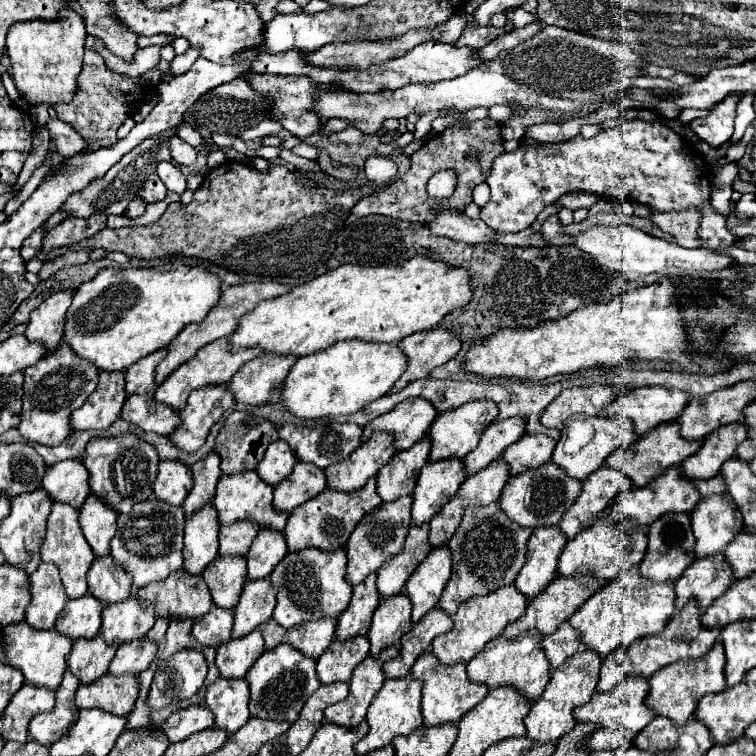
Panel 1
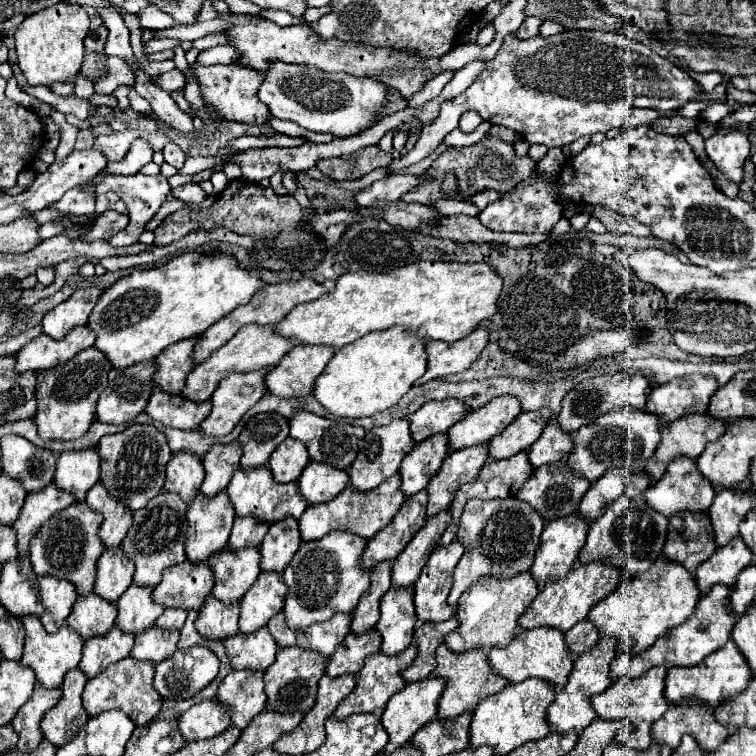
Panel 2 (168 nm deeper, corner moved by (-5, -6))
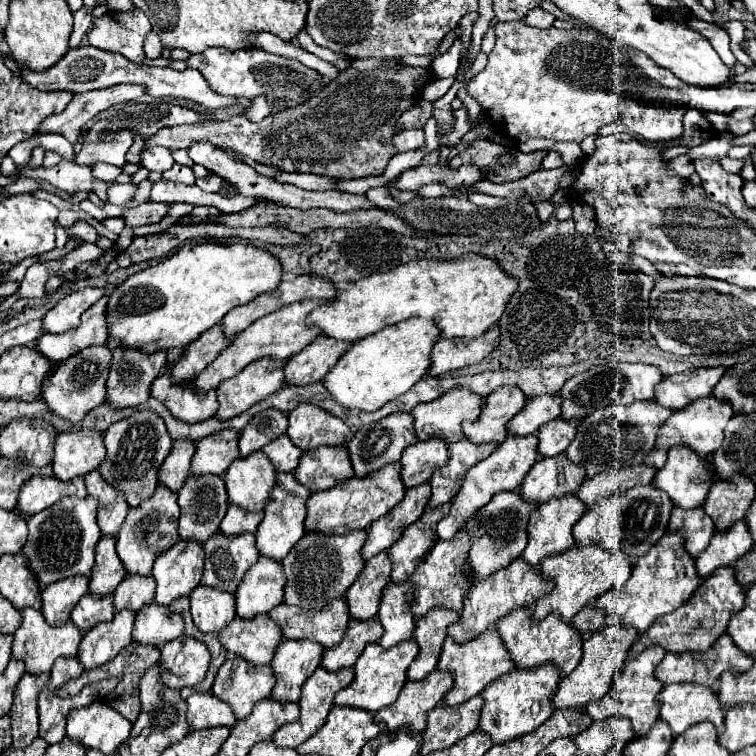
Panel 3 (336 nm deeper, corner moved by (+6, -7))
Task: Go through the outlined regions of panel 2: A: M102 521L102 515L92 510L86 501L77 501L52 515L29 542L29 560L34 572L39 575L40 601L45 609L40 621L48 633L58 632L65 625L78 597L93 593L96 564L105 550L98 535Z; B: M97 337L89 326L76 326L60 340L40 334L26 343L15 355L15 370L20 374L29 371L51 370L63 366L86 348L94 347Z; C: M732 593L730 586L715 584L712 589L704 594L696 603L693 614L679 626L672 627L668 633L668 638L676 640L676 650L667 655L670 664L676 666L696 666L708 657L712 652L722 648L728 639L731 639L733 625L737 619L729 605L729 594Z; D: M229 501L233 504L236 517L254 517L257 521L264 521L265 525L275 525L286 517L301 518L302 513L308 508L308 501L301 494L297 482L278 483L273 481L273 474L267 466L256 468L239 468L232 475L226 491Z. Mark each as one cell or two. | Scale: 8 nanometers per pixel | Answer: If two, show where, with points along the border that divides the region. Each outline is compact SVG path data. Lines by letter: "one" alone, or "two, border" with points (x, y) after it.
A: two, border (39, 575), (47, 574), (69, 580), (75, 586), (76, 593), (79, 596)
B: one
C: one
D: one

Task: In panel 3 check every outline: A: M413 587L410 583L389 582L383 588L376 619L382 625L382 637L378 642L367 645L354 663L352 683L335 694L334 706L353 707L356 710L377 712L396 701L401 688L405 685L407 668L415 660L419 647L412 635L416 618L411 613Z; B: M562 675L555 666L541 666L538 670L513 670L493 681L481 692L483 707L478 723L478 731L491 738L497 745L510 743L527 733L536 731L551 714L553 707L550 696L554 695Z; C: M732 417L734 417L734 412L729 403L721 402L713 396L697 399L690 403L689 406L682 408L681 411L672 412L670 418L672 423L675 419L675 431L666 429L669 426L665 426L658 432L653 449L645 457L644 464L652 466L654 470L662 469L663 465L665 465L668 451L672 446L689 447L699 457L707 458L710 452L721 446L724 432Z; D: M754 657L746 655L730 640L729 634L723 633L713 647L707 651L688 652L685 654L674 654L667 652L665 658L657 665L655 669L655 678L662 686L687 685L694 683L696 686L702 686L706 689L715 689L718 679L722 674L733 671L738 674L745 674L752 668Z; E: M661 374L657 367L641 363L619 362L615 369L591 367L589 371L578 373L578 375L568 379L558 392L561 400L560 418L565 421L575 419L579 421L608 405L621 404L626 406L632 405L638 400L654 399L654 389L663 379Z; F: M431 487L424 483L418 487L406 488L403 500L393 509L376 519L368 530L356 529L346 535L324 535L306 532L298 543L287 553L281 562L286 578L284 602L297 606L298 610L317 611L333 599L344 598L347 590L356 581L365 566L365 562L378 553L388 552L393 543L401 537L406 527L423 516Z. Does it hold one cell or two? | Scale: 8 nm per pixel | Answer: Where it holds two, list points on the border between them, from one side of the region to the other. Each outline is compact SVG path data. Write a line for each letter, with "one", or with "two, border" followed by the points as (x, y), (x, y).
A: two, border (411, 638), (389, 648), (384, 648), (378, 641)
B: one
C: one
D: one
E: one
F: two, border (367, 530), (366, 539), (359, 551), (365, 561)

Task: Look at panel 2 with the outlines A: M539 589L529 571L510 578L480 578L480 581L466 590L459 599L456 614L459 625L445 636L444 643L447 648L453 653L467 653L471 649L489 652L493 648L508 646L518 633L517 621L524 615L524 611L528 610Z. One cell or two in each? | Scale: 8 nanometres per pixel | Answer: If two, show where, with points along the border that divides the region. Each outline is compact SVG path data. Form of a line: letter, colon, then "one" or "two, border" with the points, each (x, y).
A: one

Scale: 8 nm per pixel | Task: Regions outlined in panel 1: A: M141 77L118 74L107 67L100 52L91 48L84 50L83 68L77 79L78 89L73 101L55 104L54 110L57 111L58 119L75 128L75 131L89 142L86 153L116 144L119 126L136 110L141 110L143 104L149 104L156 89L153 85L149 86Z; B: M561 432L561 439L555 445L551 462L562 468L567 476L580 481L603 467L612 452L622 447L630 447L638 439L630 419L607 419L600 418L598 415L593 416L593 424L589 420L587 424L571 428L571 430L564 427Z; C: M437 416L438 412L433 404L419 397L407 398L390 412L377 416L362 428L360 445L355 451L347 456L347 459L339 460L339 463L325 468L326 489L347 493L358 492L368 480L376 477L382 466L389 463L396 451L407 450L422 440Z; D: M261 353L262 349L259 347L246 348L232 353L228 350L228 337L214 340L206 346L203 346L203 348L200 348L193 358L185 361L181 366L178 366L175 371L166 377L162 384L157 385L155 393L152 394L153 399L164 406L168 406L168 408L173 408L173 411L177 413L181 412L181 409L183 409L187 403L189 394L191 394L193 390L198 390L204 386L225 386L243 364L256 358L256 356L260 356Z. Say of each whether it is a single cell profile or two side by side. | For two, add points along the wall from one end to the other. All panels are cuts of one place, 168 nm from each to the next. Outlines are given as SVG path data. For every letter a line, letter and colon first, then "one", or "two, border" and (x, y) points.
A: one
B: one
C: two, border (360, 443), (364, 442), (375, 431), (383, 431), (392, 437), (391, 445), (396, 450)
D: one

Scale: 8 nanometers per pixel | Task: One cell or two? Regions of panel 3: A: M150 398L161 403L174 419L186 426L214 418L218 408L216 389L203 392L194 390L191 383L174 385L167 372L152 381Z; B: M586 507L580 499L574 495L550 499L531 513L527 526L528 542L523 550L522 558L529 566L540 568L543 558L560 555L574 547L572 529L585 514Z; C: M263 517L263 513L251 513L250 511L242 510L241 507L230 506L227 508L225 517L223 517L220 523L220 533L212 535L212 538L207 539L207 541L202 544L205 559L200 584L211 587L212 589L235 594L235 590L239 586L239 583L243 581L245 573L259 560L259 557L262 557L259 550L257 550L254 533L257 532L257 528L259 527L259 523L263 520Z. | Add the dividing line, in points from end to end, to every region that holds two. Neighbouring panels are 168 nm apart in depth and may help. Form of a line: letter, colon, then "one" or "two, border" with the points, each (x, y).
A: one
B: one
C: two, border (220, 533), (225, 535), (253, 534)

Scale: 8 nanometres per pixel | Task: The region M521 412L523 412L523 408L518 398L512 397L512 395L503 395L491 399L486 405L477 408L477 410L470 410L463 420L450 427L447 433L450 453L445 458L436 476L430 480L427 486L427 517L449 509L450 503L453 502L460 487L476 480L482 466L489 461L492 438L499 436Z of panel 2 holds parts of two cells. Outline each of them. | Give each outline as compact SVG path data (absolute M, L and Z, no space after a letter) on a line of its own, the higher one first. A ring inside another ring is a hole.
M512 395L491 399L486 405L470 410L463 420L447 433L450 450L471 447L492 441L523 412L521 402Z
M486 441L475 446L450 450L442 467L427 486L427 517L449 509L460 487L476 480L482 466L489 461L490 443L491 441Z

